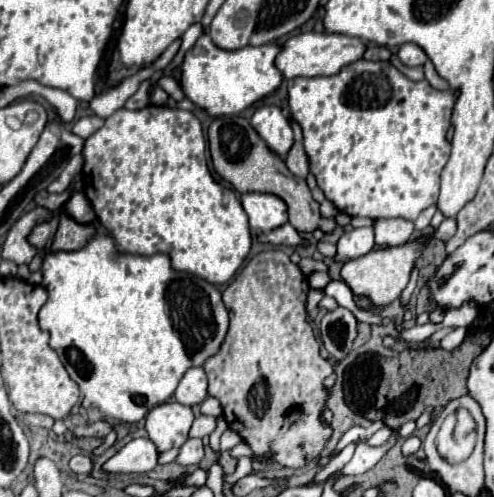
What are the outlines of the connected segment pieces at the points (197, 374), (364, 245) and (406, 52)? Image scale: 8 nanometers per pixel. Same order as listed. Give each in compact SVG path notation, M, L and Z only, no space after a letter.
M189 368L175 390L175 400L185 406L201 404L207 398L207 376L203 368Z
M353 228L351 232L347 230L339 242L337 242L337 258L335 260L351 260L359 258L375 246L373 242L373 228Z
M403 44L397 52L399 60L405 64L405 66L423 66L425 60L427 60L427 54L423 52L423 48L419 48L417 44Z

